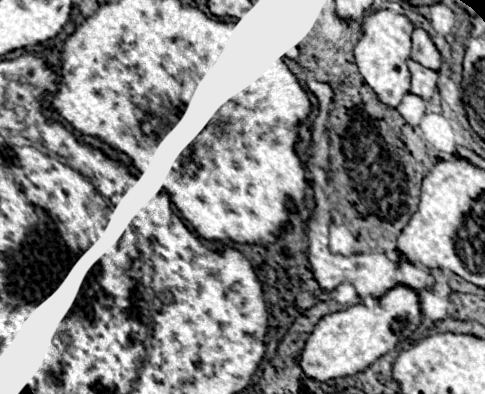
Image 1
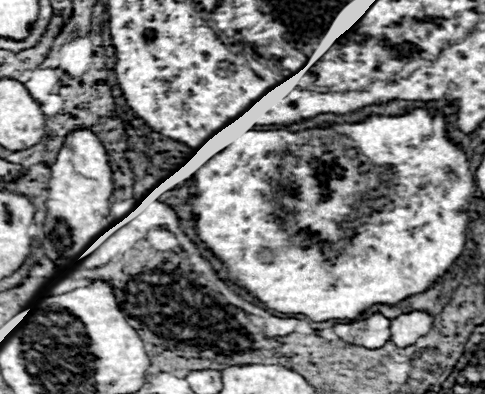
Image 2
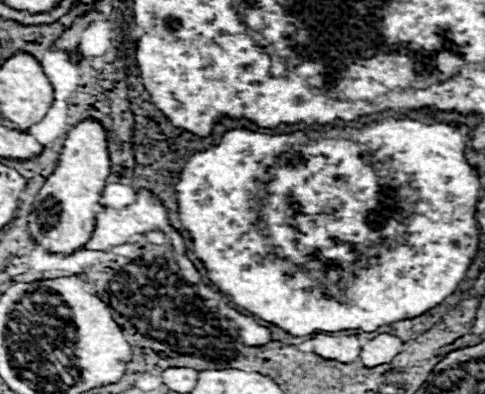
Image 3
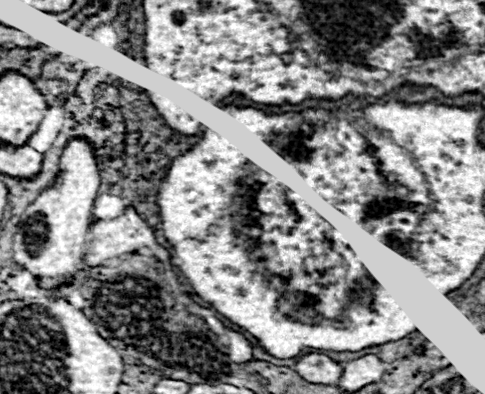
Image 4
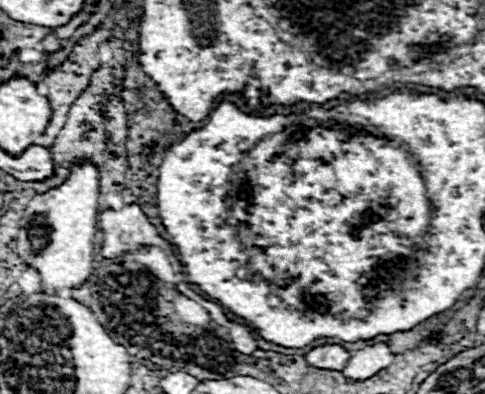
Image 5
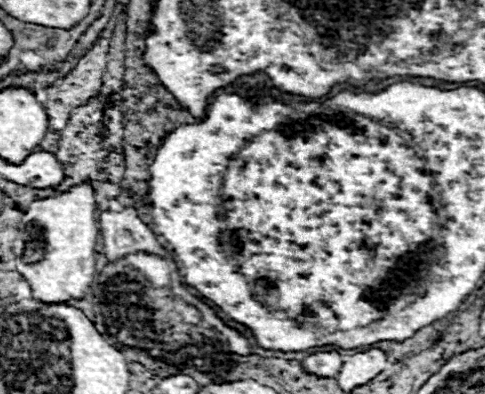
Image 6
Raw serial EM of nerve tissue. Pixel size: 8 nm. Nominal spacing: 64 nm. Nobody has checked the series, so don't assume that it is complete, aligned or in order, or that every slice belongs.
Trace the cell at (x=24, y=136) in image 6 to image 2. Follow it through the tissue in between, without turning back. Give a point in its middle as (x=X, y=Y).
(x=7, y=110)

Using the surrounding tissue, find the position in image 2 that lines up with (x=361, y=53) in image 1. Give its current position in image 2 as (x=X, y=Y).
(x=289, y=378)

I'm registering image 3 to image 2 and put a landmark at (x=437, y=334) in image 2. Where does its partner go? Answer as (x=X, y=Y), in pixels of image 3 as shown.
(x=410, y=352)

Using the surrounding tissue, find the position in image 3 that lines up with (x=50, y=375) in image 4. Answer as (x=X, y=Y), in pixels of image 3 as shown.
(x=59, y=364)

